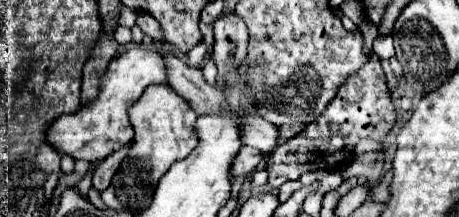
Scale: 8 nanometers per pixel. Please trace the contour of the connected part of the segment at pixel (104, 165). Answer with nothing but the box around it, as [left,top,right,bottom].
[93,143,131,191]

